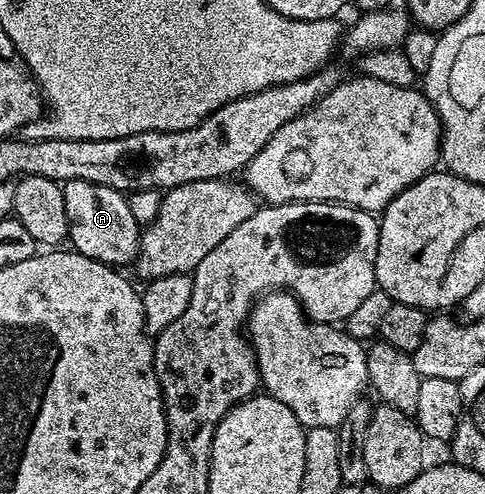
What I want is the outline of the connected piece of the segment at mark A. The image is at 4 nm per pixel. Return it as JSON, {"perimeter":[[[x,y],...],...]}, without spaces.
{"perimeter":[[[65,180],[62,187],[71,247],[86,258],[94,258],[103,264],[131,265],[140,247],[142,226],[134,222],[134,214],[130,214],[128,196],[110,186],[98,186],[94,182],[81,180]]]}

